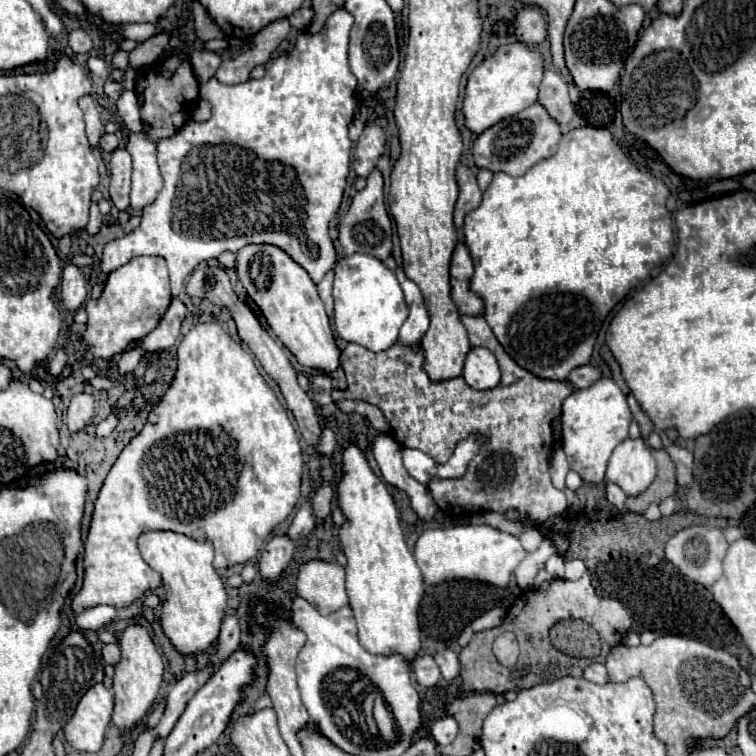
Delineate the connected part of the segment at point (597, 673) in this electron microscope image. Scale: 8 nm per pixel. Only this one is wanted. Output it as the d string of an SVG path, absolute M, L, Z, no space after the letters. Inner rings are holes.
M593 663L589 668L585 668L585 670L583 670L583 676L585 676L587 680L598 684L609 681L607 670L602 663Z

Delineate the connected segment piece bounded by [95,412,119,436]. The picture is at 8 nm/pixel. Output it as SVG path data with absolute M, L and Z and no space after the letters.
M111 412L101 424L97 424L97 430L95 430L95 436L109 436L113 430L115 430L115 426L117 426L117 414L115 412Z

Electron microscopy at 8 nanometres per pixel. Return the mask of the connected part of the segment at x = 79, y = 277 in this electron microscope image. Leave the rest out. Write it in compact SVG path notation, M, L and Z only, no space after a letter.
M67 264L61 276L61 296L67 310L79 310L87 300L87 280L75 264Z

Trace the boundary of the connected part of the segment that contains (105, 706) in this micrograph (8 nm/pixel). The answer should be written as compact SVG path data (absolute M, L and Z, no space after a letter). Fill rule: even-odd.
M103 684L91 686L91 690L81 698L71 722L63 728L69 744L81 752L97 752L105 740L113 706L115 698L111 690Z

